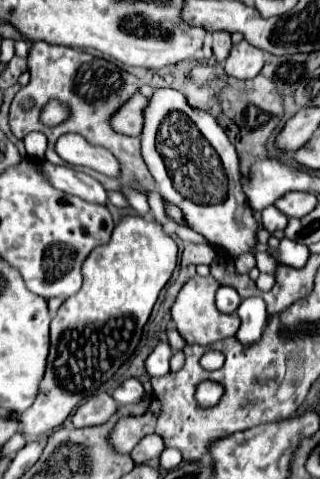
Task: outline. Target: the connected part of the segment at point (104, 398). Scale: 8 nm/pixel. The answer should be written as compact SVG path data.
M101 392L101 394L95 394L91 396L89 400L85 400L77 412L73 414L71 422L75 428L85 428L85 426L99 426L99 424L105 424L117 410L117 404L115 400Z

